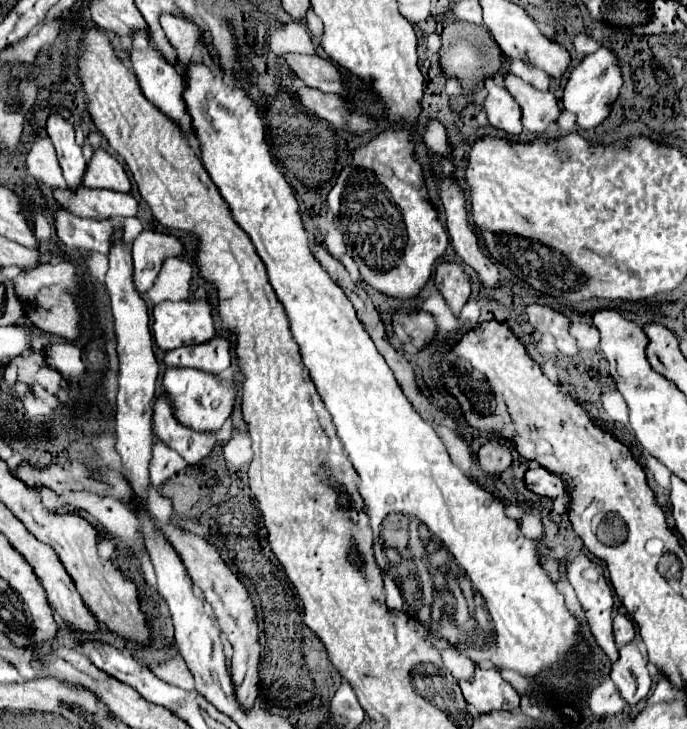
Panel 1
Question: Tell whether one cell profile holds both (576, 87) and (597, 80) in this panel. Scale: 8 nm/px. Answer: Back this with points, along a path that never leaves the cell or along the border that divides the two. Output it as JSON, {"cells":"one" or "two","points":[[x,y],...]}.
{"cells":"one","points":[[586,87]]}

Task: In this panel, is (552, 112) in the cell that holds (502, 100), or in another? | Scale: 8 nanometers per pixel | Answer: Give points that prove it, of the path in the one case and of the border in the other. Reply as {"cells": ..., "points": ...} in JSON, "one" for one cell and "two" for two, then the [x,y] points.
{"cells":"two","points":[[500,78],[507,92],[513,96],[515,102],[521,107],[523,129]]}

